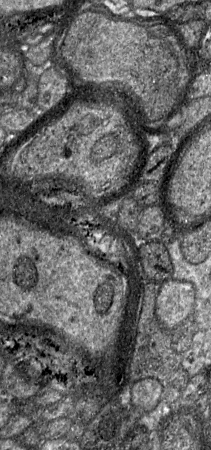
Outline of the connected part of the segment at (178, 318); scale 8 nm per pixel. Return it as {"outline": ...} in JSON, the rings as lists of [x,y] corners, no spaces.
{"outline":[[[169,278],[160,284],[155,301],[156,318],[166,331],[171,331],[192,317],[194,303],[194,285]]]}

